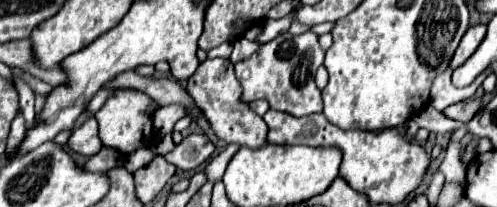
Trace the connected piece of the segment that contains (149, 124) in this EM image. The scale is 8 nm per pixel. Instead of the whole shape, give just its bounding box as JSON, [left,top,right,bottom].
[94,91,160,157]

